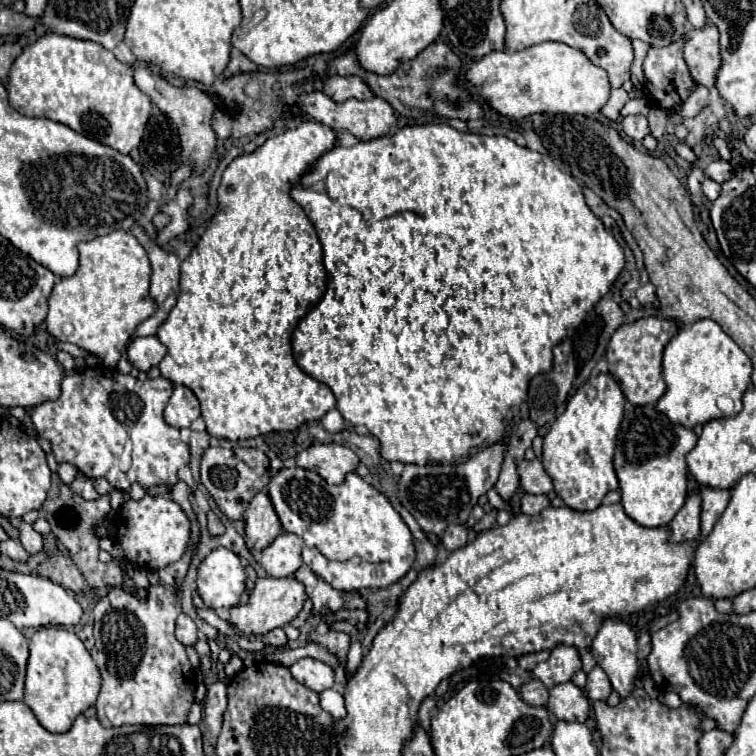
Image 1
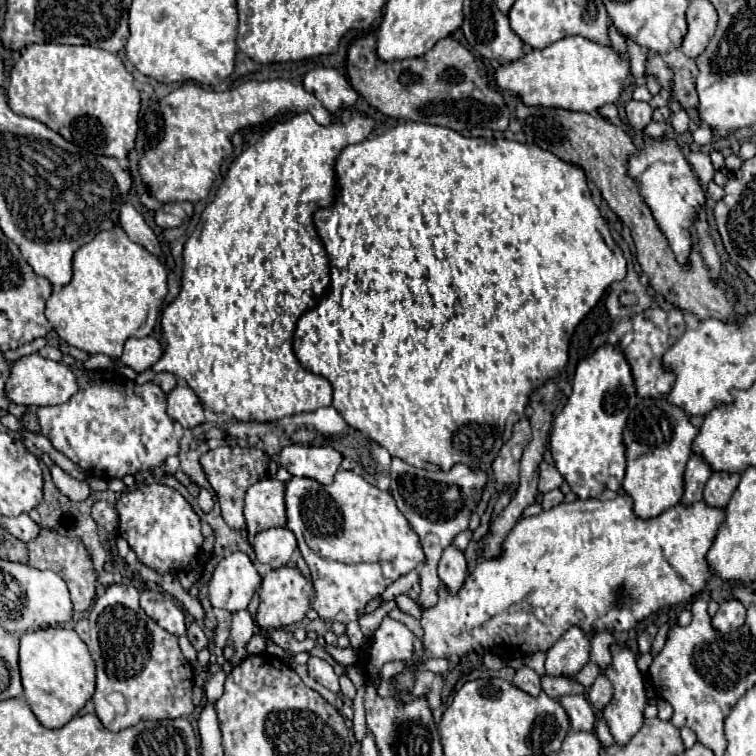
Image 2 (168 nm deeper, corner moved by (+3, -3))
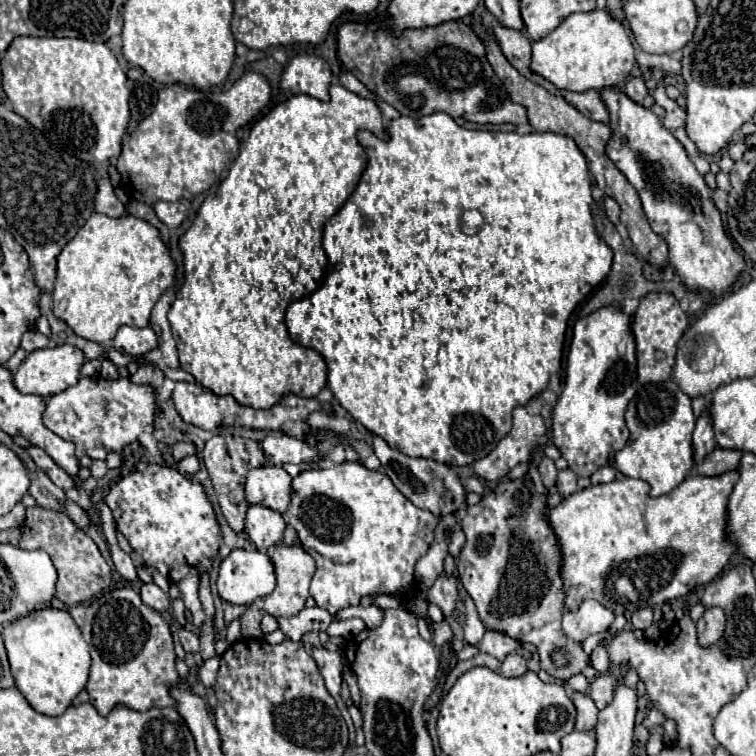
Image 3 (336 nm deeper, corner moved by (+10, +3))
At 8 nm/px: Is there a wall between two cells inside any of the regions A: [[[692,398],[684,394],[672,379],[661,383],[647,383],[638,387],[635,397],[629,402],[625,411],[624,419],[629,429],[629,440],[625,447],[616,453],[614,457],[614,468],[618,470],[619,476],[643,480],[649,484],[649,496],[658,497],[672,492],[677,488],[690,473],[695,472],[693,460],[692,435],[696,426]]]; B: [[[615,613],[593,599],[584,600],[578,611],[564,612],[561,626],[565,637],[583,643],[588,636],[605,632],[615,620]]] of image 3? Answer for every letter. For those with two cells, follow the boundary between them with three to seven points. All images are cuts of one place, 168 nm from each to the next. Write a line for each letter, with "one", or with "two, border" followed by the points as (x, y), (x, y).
A: one
B: one

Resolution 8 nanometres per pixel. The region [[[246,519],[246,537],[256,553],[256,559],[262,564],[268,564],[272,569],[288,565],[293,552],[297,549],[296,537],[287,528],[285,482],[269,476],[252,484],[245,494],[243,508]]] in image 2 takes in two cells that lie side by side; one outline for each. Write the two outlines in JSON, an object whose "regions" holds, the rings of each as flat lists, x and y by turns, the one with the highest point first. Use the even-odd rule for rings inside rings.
{"regions":[[[272,475,252,484,245,494,243,513,250,541,262,530,287,527,285,482]],[[272,527,258,532,251,540,256,559,272,569,288,565,297,549,296,537,287,527]]]}

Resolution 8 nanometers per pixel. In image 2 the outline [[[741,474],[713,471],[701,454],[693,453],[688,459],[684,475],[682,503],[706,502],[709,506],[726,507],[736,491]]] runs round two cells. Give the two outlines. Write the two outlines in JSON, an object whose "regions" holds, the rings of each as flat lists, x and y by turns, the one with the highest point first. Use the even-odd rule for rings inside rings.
{"regions":[[[691,454,685,469,682,503,689,505,703,501,704,486,712,474,711,465,703,455]],[[713,471,703,491,703,502,709,506,726,507,732,494,736,491,741,474,728,471]]]}

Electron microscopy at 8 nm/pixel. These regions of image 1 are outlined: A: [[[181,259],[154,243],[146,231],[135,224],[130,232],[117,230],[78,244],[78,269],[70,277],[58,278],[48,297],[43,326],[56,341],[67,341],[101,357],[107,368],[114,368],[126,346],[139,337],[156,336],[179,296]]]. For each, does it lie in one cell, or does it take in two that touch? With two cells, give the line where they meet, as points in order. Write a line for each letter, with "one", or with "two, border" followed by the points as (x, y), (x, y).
A: two, border (131, 231), (148, 256), (151, 267), (148, 294), (155, 309), (134, 329), (130, 341)

